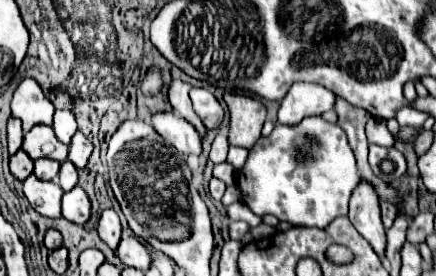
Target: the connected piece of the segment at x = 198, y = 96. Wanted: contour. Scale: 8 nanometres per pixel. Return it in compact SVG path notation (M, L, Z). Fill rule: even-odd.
M192 87L190 99L194 103L194 111L204 121L204 125L208 129L216 129L224 119L224 109L220 101L208 89L202 89L202 87Z

